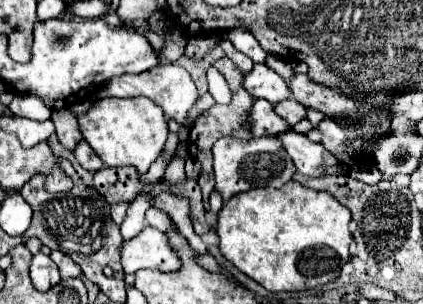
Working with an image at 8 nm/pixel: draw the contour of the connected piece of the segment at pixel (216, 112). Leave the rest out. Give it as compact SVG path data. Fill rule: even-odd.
M221 58L215 62L215 68L225 76L231 92L233 92L233 102L229 106L223 106L223 104L215 104L213 108L209 108L207 112L203 112L193 124L191 124L191 130L189 130L189 138L187 138L187 150L191 156L195 156L203 170L201 170L201 176L199 176L199 184L201 184L201 190L203 190L203 204L205 208L209 210L209 194L213 192L215 188L215 178L211 178L211 170L213 170L213 158L211 158L211 146L223 138L223 136L239 136L241 140L247 140L251 138L251 124L249 124L249 112L253 108L253 98L251 94L247 94L247 90L243 90L243 72L229 60L229 58Z

